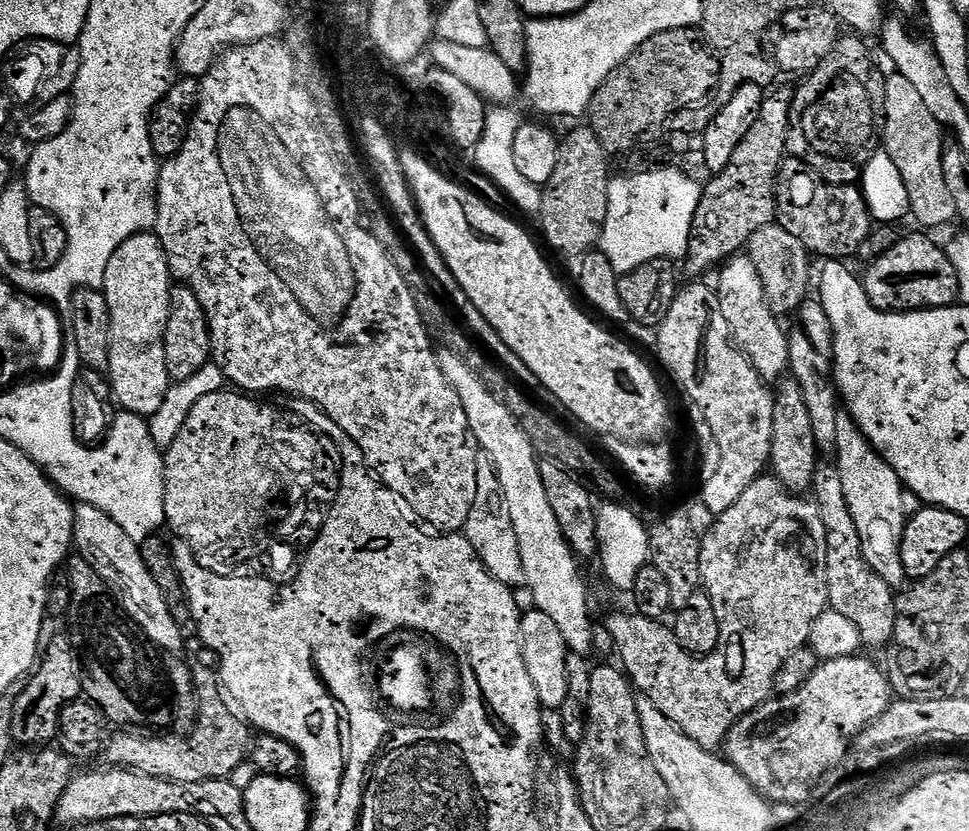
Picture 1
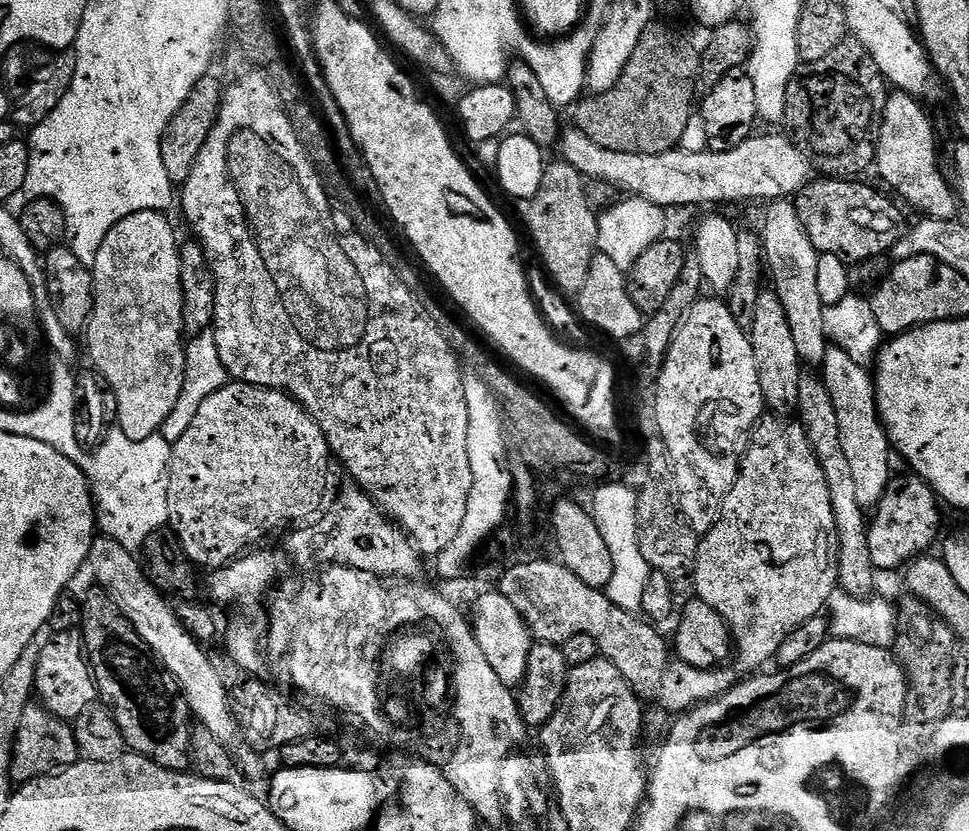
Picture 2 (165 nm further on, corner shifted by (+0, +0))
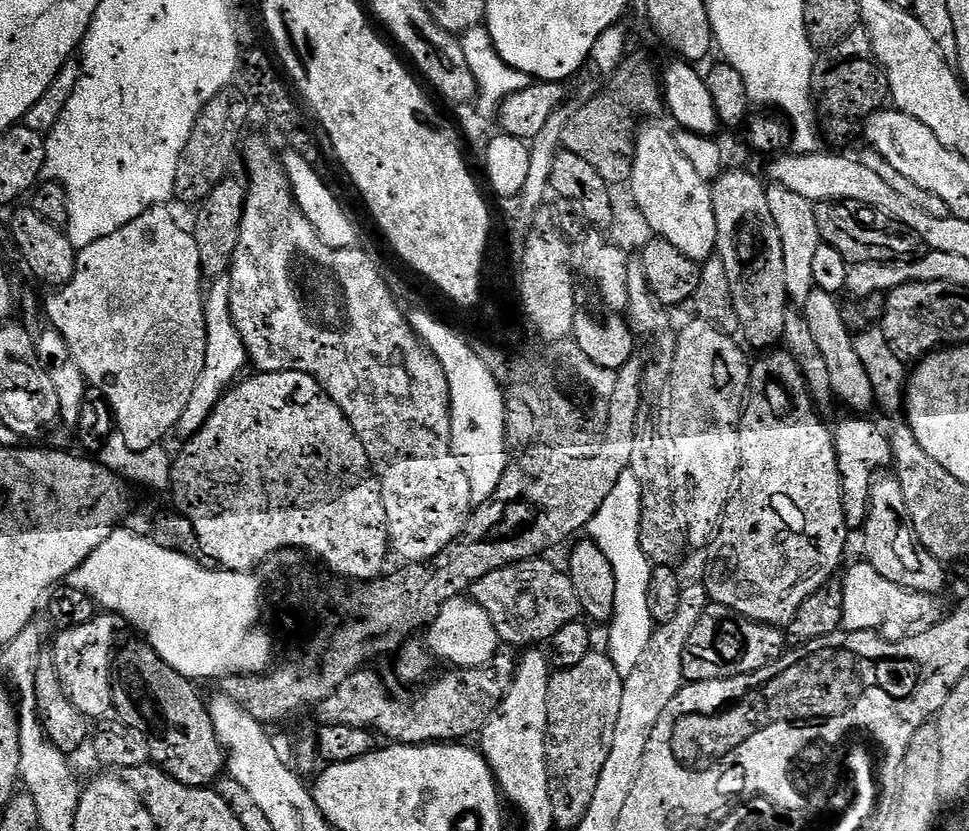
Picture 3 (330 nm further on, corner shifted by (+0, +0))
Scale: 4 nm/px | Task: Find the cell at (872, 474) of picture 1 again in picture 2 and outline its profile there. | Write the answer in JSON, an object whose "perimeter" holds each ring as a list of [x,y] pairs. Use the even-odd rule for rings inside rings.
{"perimeter":[[[829,346],[822,365],[822,375],[826,391],[834,402],[842,450],[850,462],[855,483],[854,495],[865,510],[875,509],[888,489],[888,481],[893,479],[894,471],[892,472],[893,453],[890,451],[888,431],[880,420],[873,373],[858,366],[858,362],[851,360],[846,350]]]}

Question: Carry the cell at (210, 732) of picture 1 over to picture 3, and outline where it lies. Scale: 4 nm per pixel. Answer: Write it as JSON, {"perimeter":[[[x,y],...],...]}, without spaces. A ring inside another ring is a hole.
{"perimeter":[[[508,646],[501,647],[496,653],[496,657],[489,662],[477,668],[452,668],[448,670],[445,676],[440,676],[436,681],[425,683],[419,689],[420,693],[416,696],[413,704],[407,704],[404,700],[395,700],[388,693],[386,685],[380,681],[379,676],[372,670],[361,670],[350,674],[330,698],[326,698],[318,706],[320,712],[321,725],[333,724],[334,726],[358,726],[364,728],[367,732],[383,738],[385,741],[394,744],[431,744],[433,742],[464,742],[469,738],[475,737],[486,726],[490,714],[502,702],[502,698],[508,693],[508,688],[512,684],[512,679],[516,673],[517,657],[512,657],[513,649]]]}

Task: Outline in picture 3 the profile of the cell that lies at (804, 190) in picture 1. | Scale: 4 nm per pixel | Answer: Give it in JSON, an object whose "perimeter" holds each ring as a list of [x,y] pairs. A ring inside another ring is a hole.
{"perimeter":[[[822,200],[815,205],[818,230],[823,243],[834,246],[849,265],[897,258],[915,258],[925,251],[922,238],[910,226],[892,220],[885,212],[856,200]]]}

